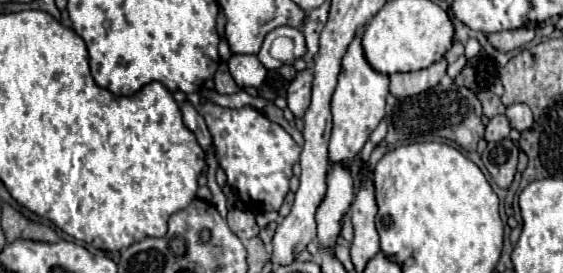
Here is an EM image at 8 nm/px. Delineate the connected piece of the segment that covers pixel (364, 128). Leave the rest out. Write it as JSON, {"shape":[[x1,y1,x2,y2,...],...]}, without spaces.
{"shape":[[359,30,347,48,347,54,343,58,343,76,339,76,339,84,335,88,333,102,331,102,333,132,331,132,331,142,329,142,329,160,341,162,345,166,353,164,355,154,363,148,369,134,377,128,379,120,386,115,386,98,389,94,389,76,369,66,363,54,361,36,363,32]]}

